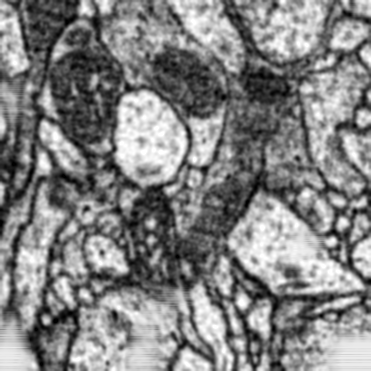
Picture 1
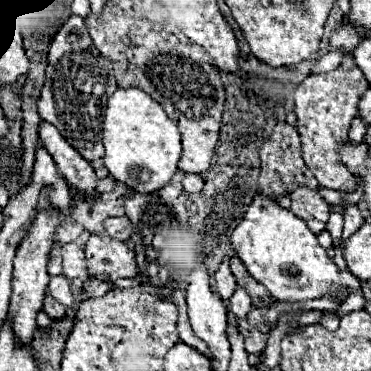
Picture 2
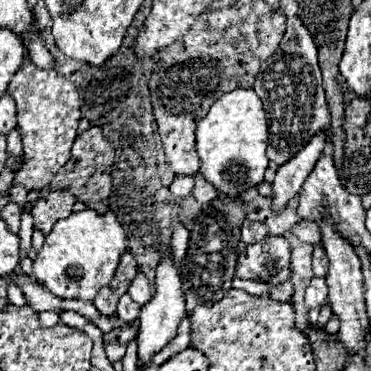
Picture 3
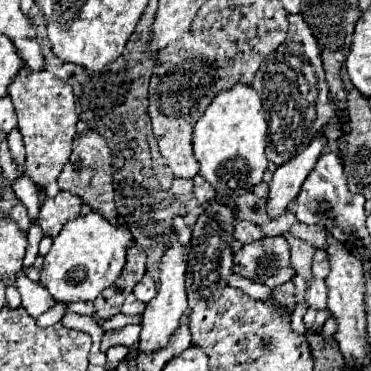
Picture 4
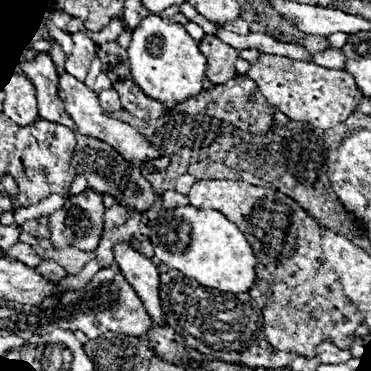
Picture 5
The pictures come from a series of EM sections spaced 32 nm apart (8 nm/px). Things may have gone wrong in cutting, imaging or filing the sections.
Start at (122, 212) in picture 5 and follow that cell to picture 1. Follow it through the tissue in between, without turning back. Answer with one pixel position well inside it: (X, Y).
(110, 224)

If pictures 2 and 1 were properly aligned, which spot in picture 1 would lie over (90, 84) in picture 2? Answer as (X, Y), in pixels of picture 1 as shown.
(97, 83)

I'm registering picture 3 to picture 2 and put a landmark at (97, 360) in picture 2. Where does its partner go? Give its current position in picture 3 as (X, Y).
(277, 362)

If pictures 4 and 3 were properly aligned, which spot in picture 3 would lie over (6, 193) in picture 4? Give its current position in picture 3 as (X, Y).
(0, 194)

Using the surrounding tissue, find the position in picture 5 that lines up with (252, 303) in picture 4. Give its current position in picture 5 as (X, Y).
(51, 191)

